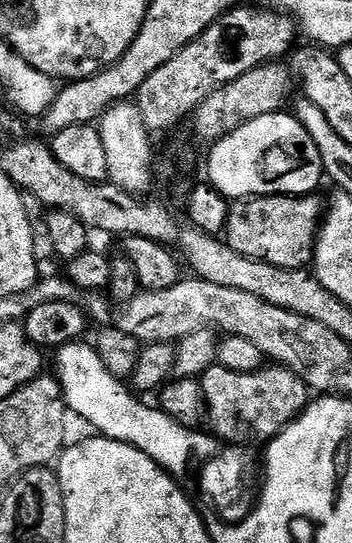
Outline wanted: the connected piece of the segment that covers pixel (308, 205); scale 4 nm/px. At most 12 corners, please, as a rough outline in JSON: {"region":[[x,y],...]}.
{"region":[[320,196],[236,202],[223,240],[271,267],[308,266]]}

